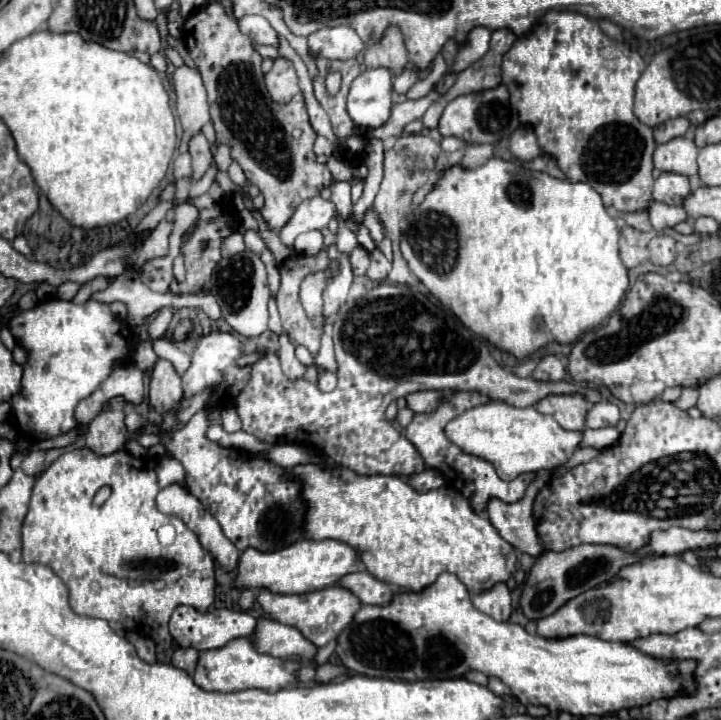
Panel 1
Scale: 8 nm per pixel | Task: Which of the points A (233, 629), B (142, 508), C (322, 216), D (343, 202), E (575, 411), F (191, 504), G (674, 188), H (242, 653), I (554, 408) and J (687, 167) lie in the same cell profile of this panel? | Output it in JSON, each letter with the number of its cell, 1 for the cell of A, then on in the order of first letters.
{"A":1,"B":2,"C":3,"D":4,"E":5,"F":6,"G":7,"H":8,"I":5,"J":9}

